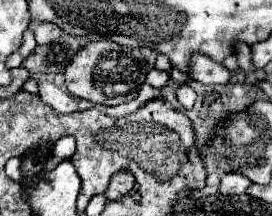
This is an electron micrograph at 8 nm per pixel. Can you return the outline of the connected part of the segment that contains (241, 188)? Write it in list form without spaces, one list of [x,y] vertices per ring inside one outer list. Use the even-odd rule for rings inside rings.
[[[225,173],[221,175],[221,183],[219,183],[219,191],[223,195],[239,195],[245,193],[245,189],[251,185],[249,179],[245,179],[239,173]]]

